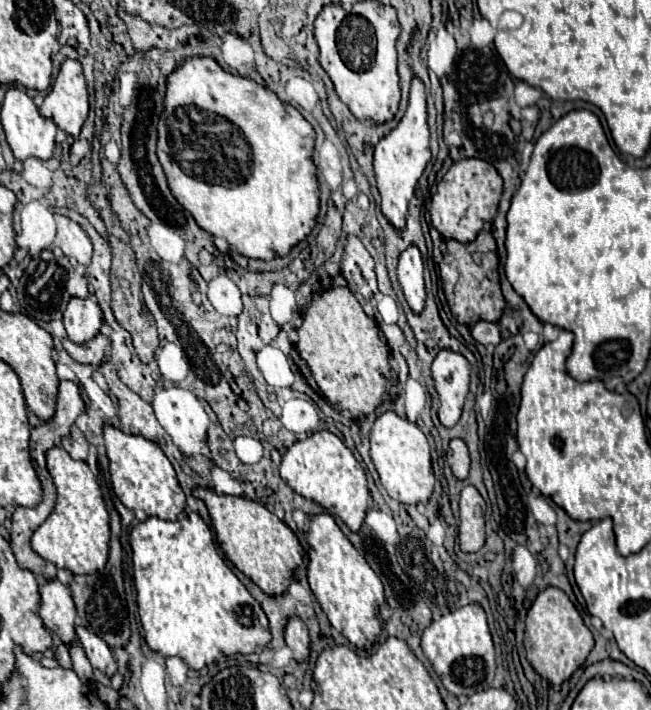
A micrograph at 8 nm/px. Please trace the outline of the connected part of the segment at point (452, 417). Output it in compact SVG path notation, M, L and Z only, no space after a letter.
M442 350L432 362L432 378L440 396L438 418L446 428L456 426L468 394L470 364L462 354Z

